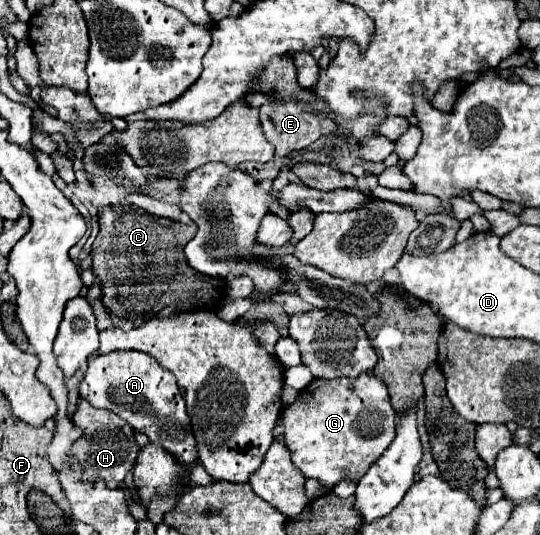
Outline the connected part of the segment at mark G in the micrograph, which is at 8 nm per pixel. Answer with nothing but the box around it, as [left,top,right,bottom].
[274,372,396,490]

